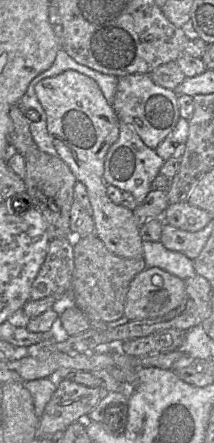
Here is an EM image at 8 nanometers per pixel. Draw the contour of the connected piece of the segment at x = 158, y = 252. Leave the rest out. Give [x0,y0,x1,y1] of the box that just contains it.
[143,241,197,280]

